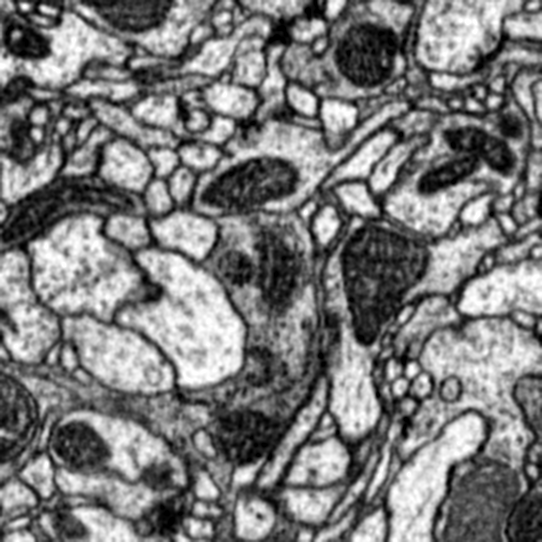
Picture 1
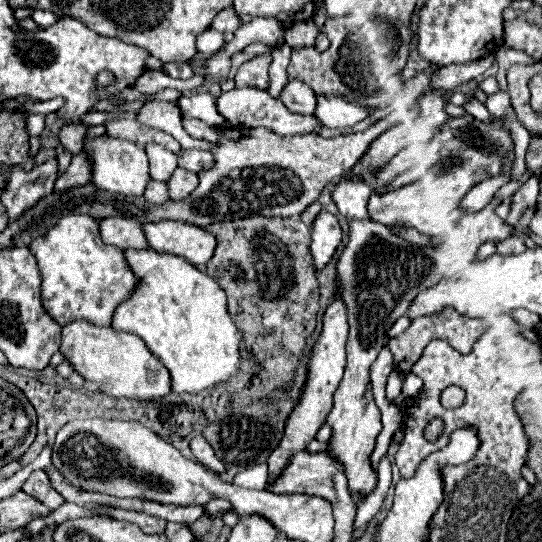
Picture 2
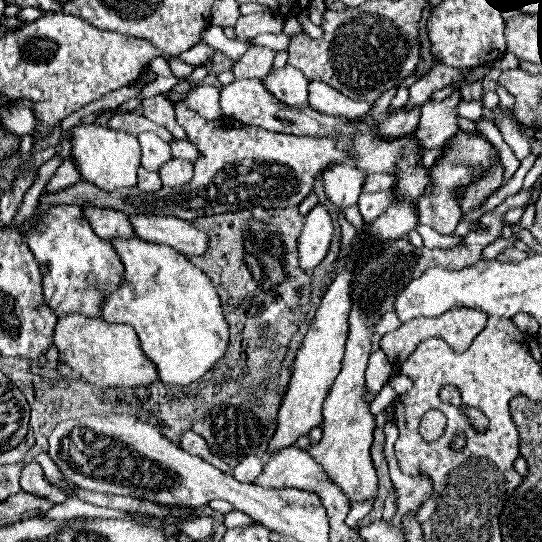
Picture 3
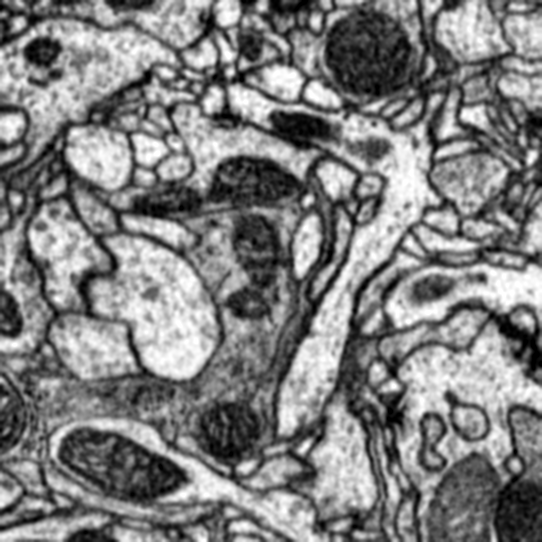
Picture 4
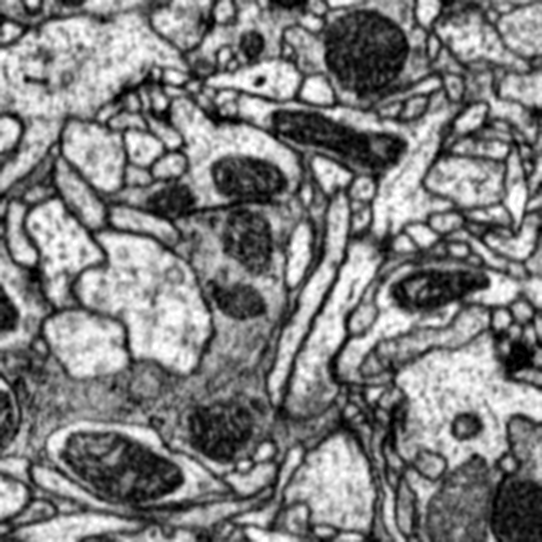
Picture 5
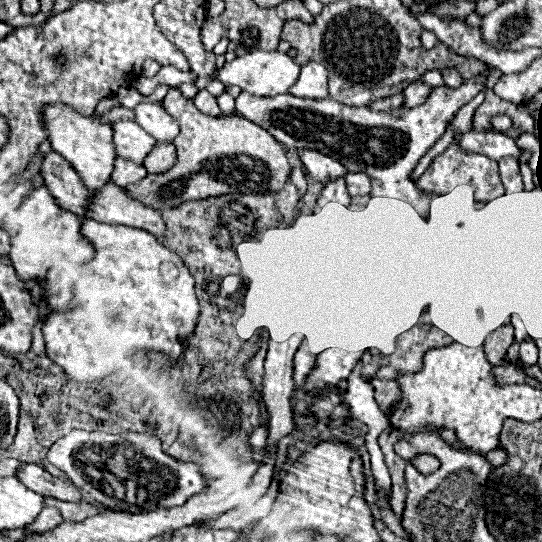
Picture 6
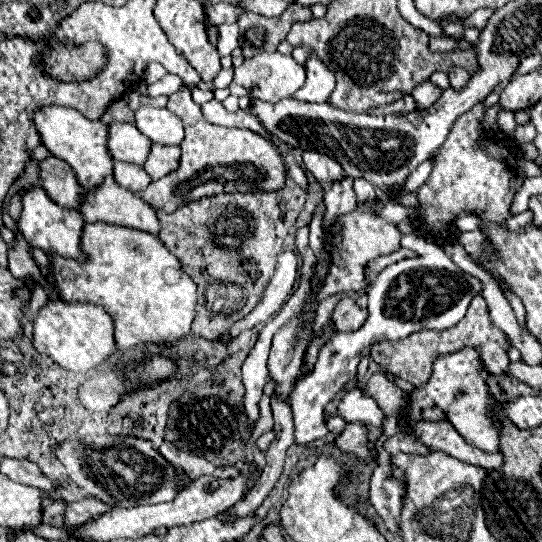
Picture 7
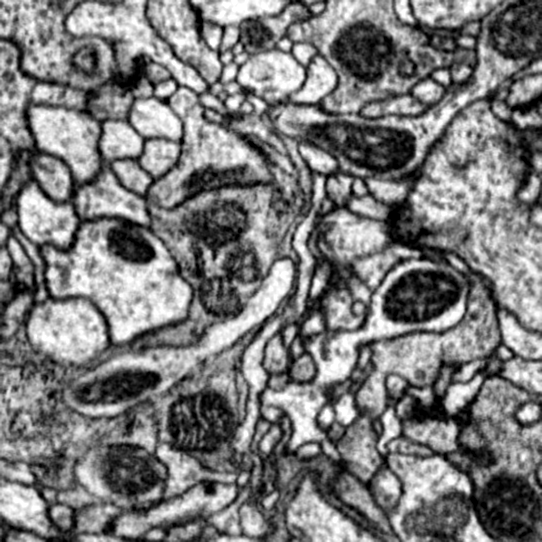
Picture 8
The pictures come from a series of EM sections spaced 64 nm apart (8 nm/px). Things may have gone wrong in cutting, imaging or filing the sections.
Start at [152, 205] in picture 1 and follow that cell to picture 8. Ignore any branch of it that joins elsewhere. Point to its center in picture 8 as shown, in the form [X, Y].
[132, 178]

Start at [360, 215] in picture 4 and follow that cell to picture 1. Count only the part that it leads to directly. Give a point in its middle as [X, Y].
[467, 154]

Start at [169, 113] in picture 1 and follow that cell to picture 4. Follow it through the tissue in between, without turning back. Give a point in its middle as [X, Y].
[156, 113]

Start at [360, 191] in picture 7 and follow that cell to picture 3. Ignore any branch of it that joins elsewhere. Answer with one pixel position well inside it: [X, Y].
[381, 182]

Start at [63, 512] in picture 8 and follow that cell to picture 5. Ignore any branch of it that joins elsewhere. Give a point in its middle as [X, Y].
[39, 510]

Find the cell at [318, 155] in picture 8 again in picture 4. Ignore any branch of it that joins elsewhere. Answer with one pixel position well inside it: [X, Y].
[337, 181]

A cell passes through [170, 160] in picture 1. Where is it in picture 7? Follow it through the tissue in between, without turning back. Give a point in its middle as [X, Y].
[125, 144]

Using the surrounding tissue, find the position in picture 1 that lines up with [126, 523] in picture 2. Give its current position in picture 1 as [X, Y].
[123, 517]

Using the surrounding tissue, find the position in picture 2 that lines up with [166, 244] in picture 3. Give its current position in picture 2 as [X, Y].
[169, 250]

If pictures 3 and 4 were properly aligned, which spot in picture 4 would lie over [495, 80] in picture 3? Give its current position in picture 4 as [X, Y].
[495, 80]

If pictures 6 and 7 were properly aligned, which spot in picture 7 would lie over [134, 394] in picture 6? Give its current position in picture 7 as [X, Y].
[127, 391]

